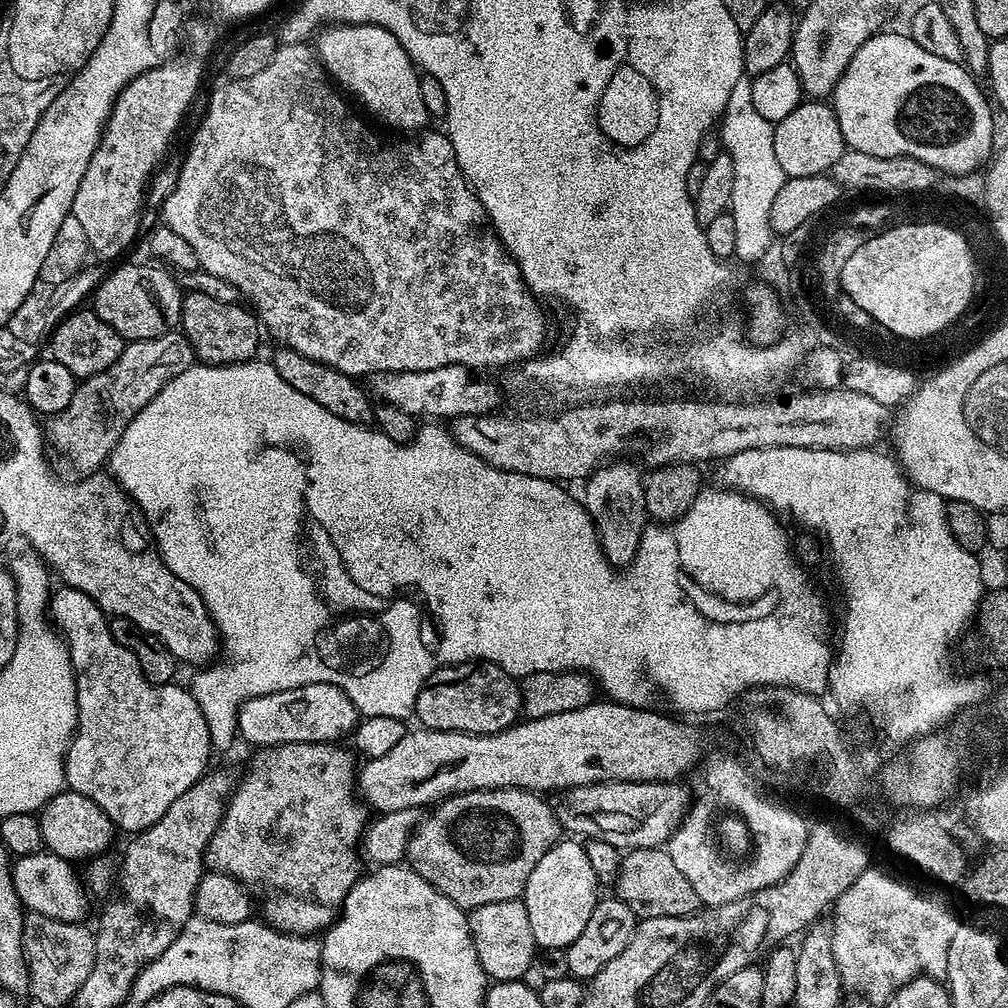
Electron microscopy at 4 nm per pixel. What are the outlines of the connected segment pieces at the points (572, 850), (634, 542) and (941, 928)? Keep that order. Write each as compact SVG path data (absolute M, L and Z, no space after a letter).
M561 839L545 854L542 862L534 866L522 899L526 914L530 914L530 930L534 930L534 938L541 949L568 948L570 942L582 934L598 899L596 888L594 866L590 866L590 858L579 839Z
M616 458L605 462L583 481L584 496L582 503L592 515L592 523L596 526L596 535L600 537L600 549L604 557L613 566L627 566L636 557L640 539L650 517L644 497L645 481L640 472L624 458Z
M869 866L854 886L837 898L831 916L832 949L840 983L876 1006L884 1005L914 976L943 977L948 970L950 942L961 926L938 893L919 892L914 885L876 866Z

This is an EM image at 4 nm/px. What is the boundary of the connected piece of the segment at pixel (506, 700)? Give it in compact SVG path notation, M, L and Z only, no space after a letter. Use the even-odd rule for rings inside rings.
M474 660L466 664L450 664L430 674L416 699L414 716L425 728L489 736L517 723L523 707L517 677L488 660Z

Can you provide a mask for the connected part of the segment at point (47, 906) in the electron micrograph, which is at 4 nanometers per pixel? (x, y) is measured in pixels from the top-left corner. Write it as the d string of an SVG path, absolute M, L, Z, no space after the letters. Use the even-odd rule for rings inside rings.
M41 850L34 854L15 857L12 865L12 881L20 903L29 912L46 914L58 922L81 923L88 912L89 893L85 881L75 872L73 861L63 860L58 854Z

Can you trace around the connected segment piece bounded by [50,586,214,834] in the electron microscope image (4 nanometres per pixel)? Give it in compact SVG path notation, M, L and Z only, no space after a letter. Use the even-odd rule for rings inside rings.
M60 586L57 592L55 589L50 596L50 620L56 631L63 635L64 641L68 644L72 673L76 675L76 705L78 706L76 732L72 736L68 753L64 755L64 778L67 787L78 794L86 794L86 798L90 798L90 802L98 802L98 806L102 806L102 810L110 817L113 825L119 831L121 828L122 831L128 832L127 834L135 834L146 830L150 826L154 826L154 822L158 822L158 818L162 818L162 814L166 814L166 810L170 810L174 798L182 798L182 794L186 794L186 790L190 790L190 786L197 784L200 777L209 771L208 755L213 755L214 749L210 730L206 726L206 718L187 687L179 688L179 683L176 682L151 684L145 678L138 666L138 658L134 658L134 654L130 654L130 650L126 650L126 646L122 646L114 638L109 617L96 605L94 598L82 594L82 590L74 590L67 586Z

